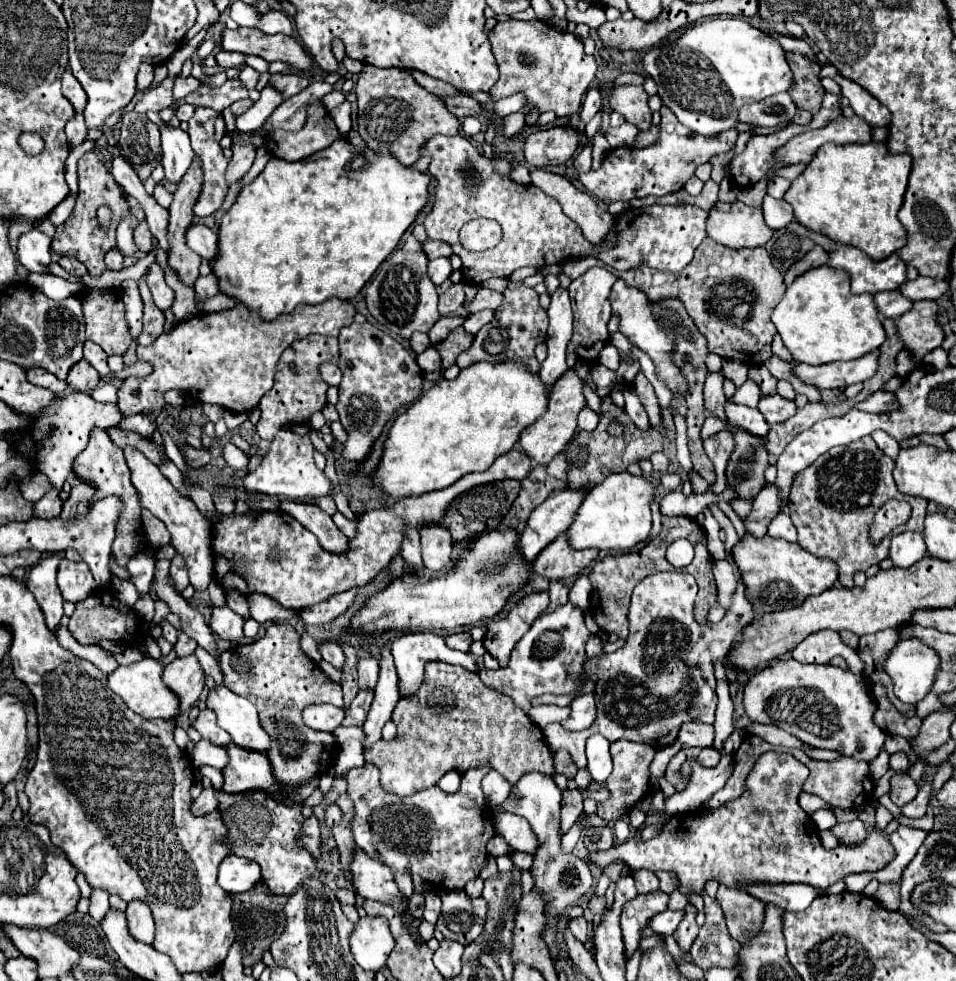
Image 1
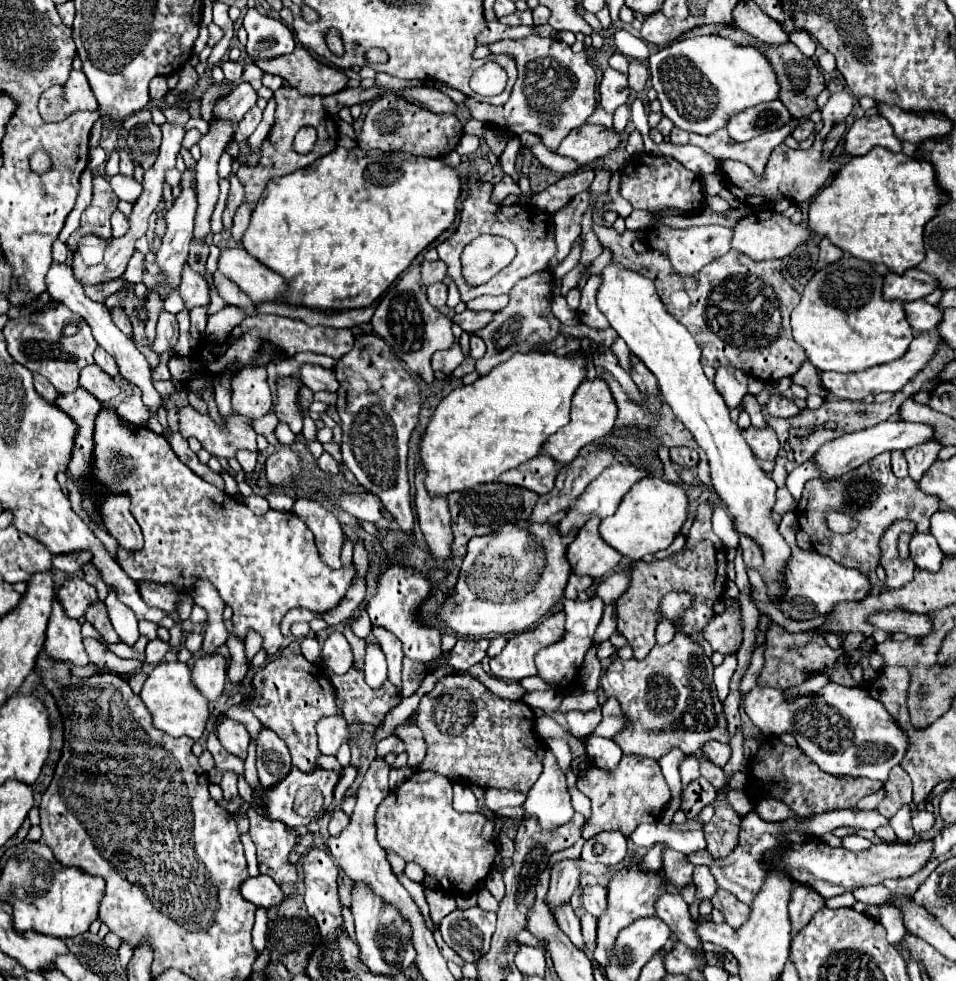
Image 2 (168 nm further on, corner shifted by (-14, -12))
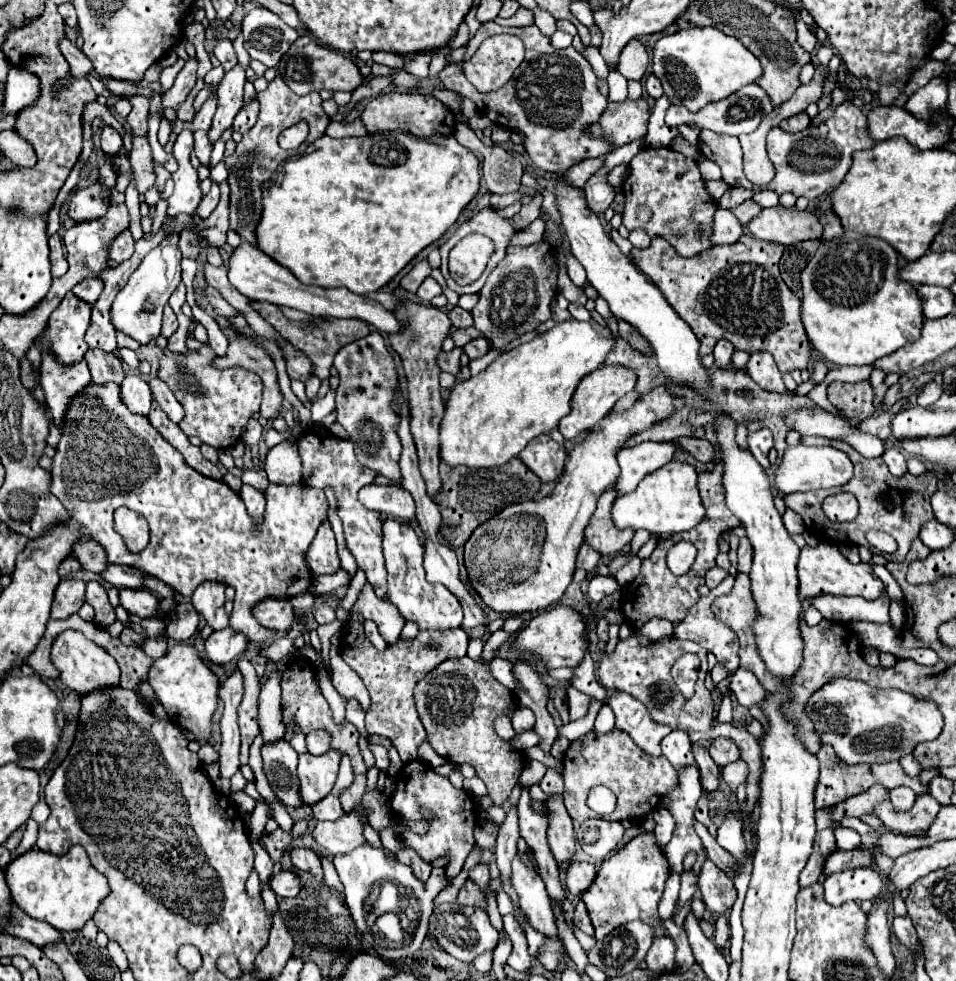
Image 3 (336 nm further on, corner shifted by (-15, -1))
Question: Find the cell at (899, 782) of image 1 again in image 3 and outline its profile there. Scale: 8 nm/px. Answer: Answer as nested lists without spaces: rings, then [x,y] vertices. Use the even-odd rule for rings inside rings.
[[[930,794],[918,796],[916,804],[910,812],[894,812],[892,804],[888,800],[882,804],[884,806],[874,810],[874,814],[880,816],[880,820],[884,822],[886,828],[890,828],[892,832],[898,832],[898,834],[926,832],[930,828],[930,824],[934,822],[938,810],[940,810],[940,804],[936,800],[932,800]]]

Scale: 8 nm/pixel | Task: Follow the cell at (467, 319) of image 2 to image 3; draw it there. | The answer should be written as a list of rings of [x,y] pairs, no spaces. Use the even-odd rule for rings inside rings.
[[[454,306],[454,308],[448,312],[448,318],[452,320],[452,324],[454,324],[456,328],[468,328],[468,326],[474,324],[472,312],[468,312],[468,310],[460,308],[460,306]]]

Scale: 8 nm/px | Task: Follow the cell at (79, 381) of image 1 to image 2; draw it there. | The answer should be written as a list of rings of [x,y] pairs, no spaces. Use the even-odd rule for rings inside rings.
[[[87,365],[81,371],[81,379],[79,379],[81,387],[85,387],[87,391],[91,391],[101,403],[109,403],[111,399],[115,399],[119,395],[119,387],[113,381],[111,375],[107,375],[103,369],[99,369],[97,365]]]

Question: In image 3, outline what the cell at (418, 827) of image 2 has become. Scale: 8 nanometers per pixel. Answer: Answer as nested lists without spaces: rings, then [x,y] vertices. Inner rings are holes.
[[[422,760],[408,762],[396,776],[396,792],[390,796],[390,808],[398,818],[410,820],[424,820],[428,824],[426,834],[416,834],[410,828],[402,832],[402,840],[408,848],[416,850],[426,862],[434,862],[436,858],[448,856],[446,864],[446,876],[452,880],[458,876],[458,872],[464,866],[466,856],[470,854],[474,840],[474,828],[478,824],[478,810],[474,804],[474,798],[466,790],[458,790],[450,784],[448,776],[440,776]],[[422,810],[428,810],[432,818],[424,818]]]

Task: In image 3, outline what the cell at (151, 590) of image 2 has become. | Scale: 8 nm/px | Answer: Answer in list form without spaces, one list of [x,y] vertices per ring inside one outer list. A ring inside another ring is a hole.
[[[110,566],[102,578],[106,582],[110,582],[112,586],[116,588],[144,588],[144,580],[146,580],[146,574],[140,572],[138,568],[128,568],[128,566]]]

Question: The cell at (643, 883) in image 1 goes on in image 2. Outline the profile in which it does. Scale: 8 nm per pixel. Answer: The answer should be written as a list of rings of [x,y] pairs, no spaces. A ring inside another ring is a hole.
[[[665,893],[659,897],[659,903],[655,903],[659,919],[663,919],[671,931],[677,935],[677,939],[687,945],[691,951],[701,949],[701,939],[697,935],[697,921],[689,913],[689,905],[683,901],[681,895]]]

